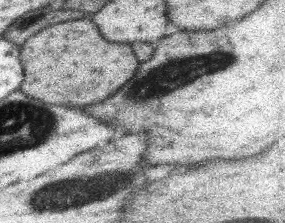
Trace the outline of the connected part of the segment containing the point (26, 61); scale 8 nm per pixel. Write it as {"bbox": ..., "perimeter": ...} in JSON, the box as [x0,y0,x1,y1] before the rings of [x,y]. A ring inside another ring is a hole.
{"bbox":[19,20,137,106],"perimeter":[[[91,20],[59,22],[39,30],[25,40],[19,50],[19,60],[25,74],[19,90],[29,98],[39,98],[45,104],[57,106],[85,106],[101,102],[127,82],[137,68],[137,60],[129,46],[103,40]],[[55,48],[61,52],[59,58],[55,58]]]}

